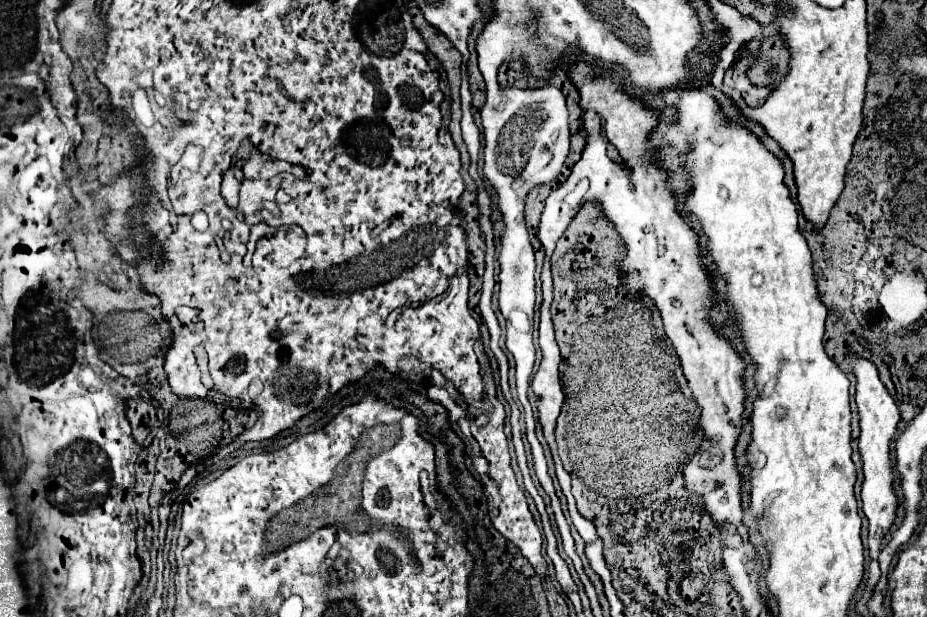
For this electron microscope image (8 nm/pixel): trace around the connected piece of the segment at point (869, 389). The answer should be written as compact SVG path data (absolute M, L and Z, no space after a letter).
M854 358L854 366L852 372L858 378L858 386L856 386L856 402L858 402L858 410L860 410L860 456L864 462L864 482L862 482L862 502L864 502L864 514L870 522L870 534L868 534L868 544L870 544L870 580L868 580L868 590L864 594L864 598L868 598L868 594L872 594L872 588L876 584L876 576L880 574L880 566L878 566L878 554L880 554L880 544L884 534L892 528L894 520L896 520L896 508L898 508L898 498L894 494L894 468L892 468L892 458L890 458L890 444L892 438L896 434L898 422L900 422L900 410L894 404L892 396L888 394L888 390L884 388L884 384L878 378L878 370L874 368L872 362L862 360L862 358Z

